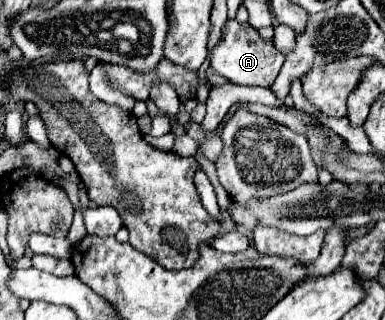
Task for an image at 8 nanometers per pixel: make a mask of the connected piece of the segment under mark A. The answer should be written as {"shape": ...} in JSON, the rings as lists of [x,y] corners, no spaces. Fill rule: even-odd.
{"shape":[[[237,20],[225,22],[221,46],[217,46],[209,52],[211,52],[211,58],[209,58],[211,68],[217,74],[221,74],[223,78],[227,78],[231,84],[237,84],[237,86],[269,88],[275,82],[275,78],[277,78],[277,74],[285,62],[285,56],[275,50],[273,42],[263,40],[253,26],[239,24]]]}

